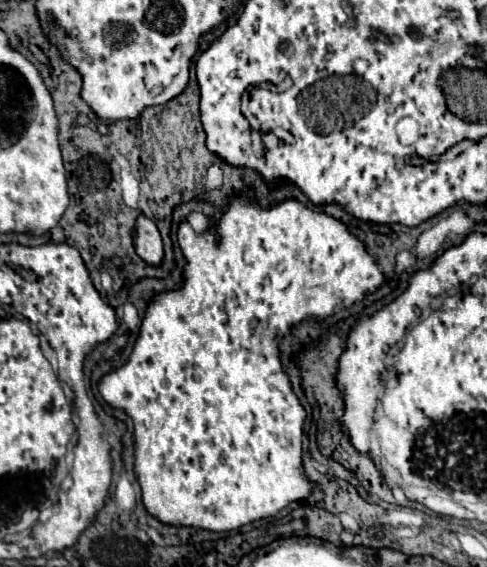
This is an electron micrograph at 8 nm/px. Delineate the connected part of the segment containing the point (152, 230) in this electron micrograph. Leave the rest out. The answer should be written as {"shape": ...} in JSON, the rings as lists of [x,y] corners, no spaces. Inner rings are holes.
{"shape":[[[140,214],[136,218],[136,226],[134,226],[134,248],[136,248],[136,254],[156,266],[162,262],[162,256],[164,256],[164,250],[162,250],[162,240],[160,240],[160,232],[156,228],[156,224],[146,218],[144,214]]]}

